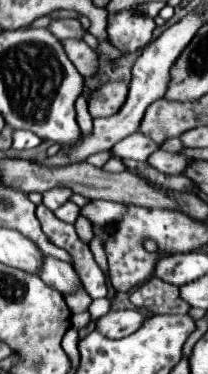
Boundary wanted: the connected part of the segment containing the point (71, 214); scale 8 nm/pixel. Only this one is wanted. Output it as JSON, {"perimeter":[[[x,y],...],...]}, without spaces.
{"perimeter":[[[66,202],[66,204],[64,204],[64,206],[60,206],[54,214],[56,214],[60,220],[64,220],[64,222],[74,224],[74,222],[76,222],[76,218],[78,218],[78,214],[80,214],[80,208],[78,208],[74,202]]]}

